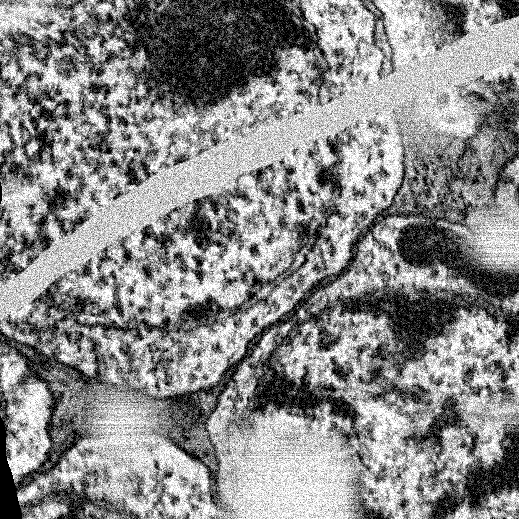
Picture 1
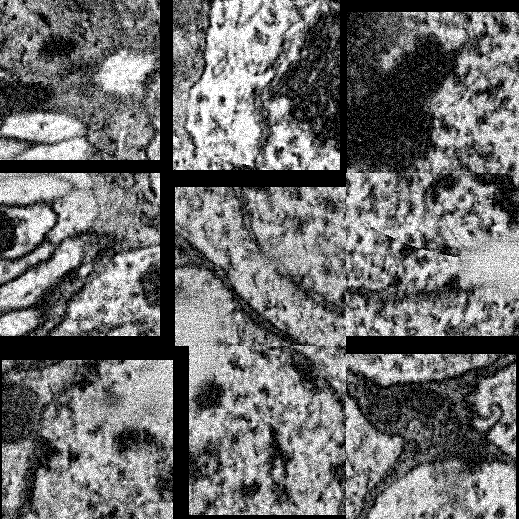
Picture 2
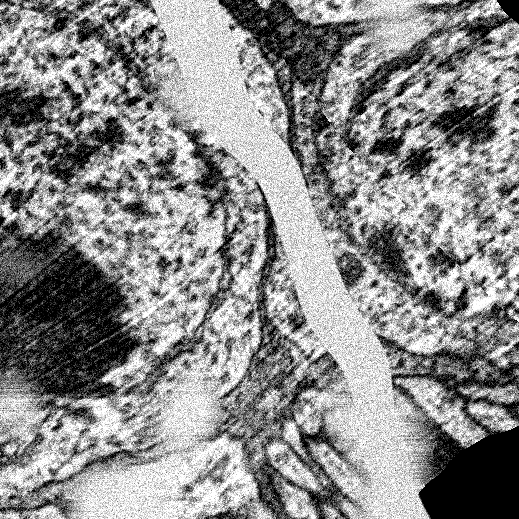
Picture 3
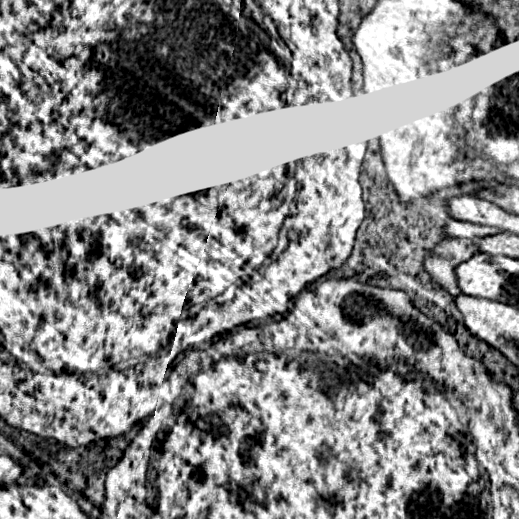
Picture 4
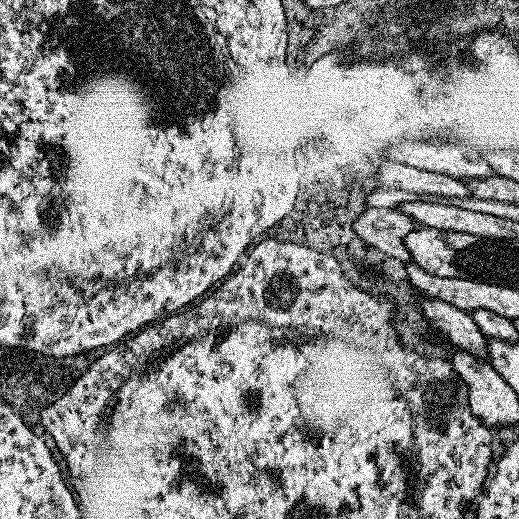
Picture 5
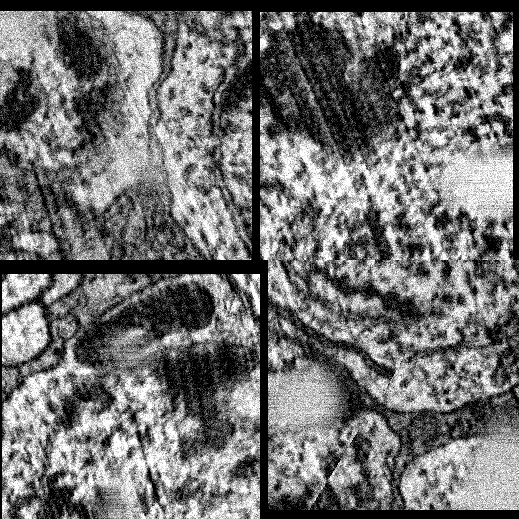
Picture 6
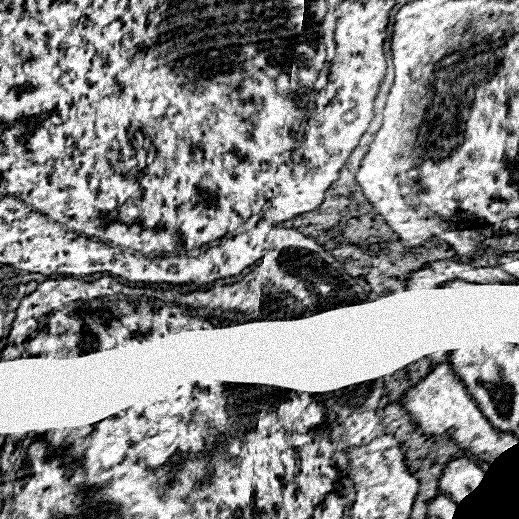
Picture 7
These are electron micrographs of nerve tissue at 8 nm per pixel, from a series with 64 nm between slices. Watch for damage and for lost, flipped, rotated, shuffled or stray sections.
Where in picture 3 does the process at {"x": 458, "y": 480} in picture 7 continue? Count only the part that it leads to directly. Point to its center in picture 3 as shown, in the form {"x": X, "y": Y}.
{"x": 497, "y": 419}

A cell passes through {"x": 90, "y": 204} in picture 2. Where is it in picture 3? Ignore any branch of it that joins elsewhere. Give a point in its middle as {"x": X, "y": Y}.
{"x": 309, "y": 407}

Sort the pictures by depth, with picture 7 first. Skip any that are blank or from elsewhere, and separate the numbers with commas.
7, 6, 1, 4, 3, 5, 2

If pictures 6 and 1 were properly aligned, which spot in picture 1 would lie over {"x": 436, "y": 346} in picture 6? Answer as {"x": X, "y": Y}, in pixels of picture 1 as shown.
{"x": 157, "y": 324}

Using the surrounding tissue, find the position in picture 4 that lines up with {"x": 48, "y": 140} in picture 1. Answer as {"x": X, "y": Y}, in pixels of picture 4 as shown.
{"x": 2, "y": 157}

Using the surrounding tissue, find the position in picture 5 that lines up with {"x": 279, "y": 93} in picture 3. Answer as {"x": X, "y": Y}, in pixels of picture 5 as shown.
{"x": 95, "y": 347}

